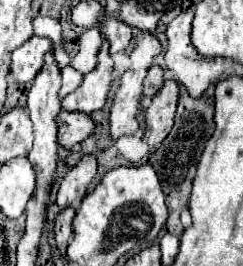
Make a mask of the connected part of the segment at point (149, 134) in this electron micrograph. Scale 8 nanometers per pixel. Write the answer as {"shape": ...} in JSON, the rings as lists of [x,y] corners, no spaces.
{"shape":[[[165,81],[163,89],[151,99],[149,107],[145,109],[143,139],[147,141],[151,151],[155,151],[161,145],[161,141],[169,135],[173,127],[177,99],[179,99],[177,81]]]}

